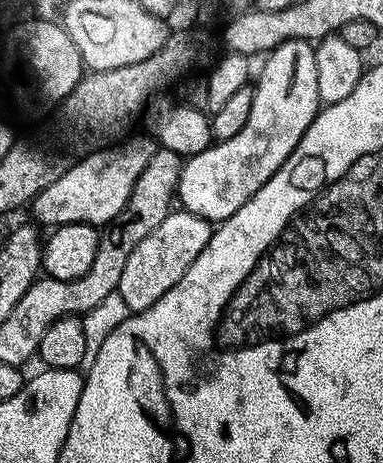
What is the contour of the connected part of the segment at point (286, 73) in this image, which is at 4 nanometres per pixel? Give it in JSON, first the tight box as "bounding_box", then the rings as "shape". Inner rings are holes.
{"bounding_box":[177,40,322,224],"shape":[[[299,40],[284,42],[279,44],[279,48],[269,51],[264,59],[266,62],[261,75],[259,70],[255,78],[251,116],[243,132],[239,132],[239,136],[231,136],[231,140],[226,142],[217,142],[193,158],[184,159],[181,179],[177,185],[177,198],[184,209],[200,218],[207,218],[214,224],[220,224],[235,212],[239,212],[239,208],[243,208],[243,204],[247,204],[247,200],[251,200],[251,196],[255,196],[255,192],[259,192],[259,188],[263,188],[263,184],[271,180],[271,176],[291,156],[322,105],[319,80],[315,72],[316,55],[317,51],[310,43]]]}

